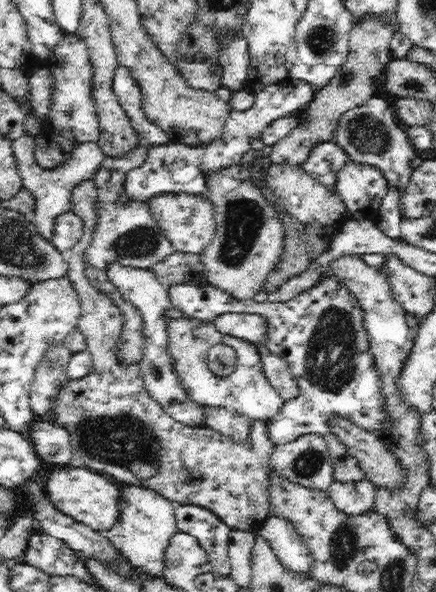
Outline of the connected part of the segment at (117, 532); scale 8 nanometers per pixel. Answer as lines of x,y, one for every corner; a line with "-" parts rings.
127,481
114,482
119,488
119,492
117,492
119,513
116,516
115,524
104,533
130,560
134,560
134,564
138,564
140,568
144,568
150,574
161,576
165,547
172,534
178,530
175,512
179,504
168,500
157,490
152,490
148,486

